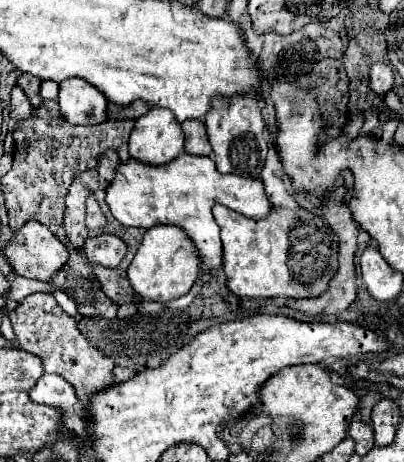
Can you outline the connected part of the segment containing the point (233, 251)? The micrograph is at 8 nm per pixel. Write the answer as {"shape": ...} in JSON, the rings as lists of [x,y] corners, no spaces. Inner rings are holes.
{"shape":[[[223,205],[213,207],[215,221],[221,227],[221,241],[223,241],[223,269],[229,277],[227,285],[235,295],[241,297],[289,297],[289,299],[311,299],[311,297],[321,297],[329,281],[337,273],[337,253],[339,253],[339,239],[333,235],[333,229],[325,223],[323,217],[317,213],[305,211],[305,209],[287,209],[287,207],[277,207],[269,213],[265,219],[247,219]]]}

